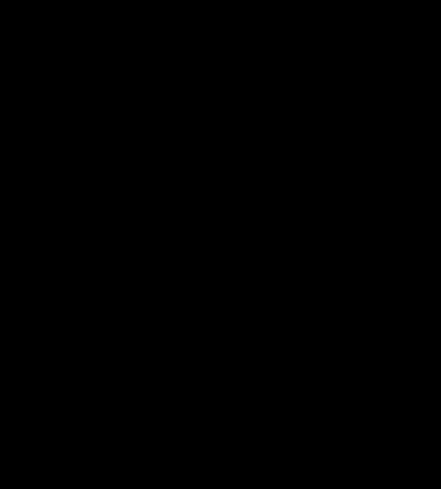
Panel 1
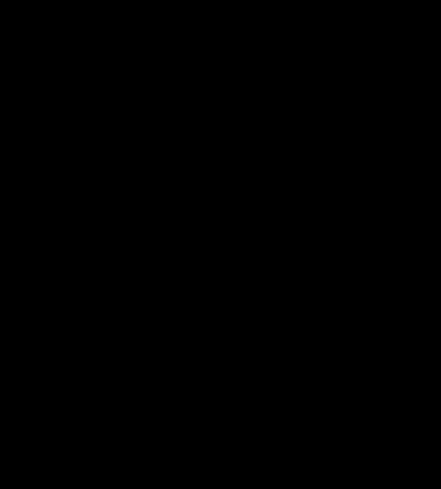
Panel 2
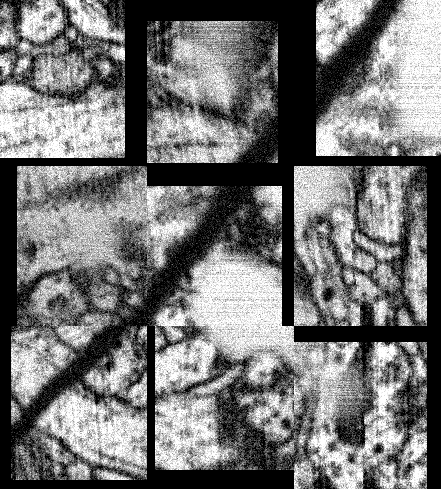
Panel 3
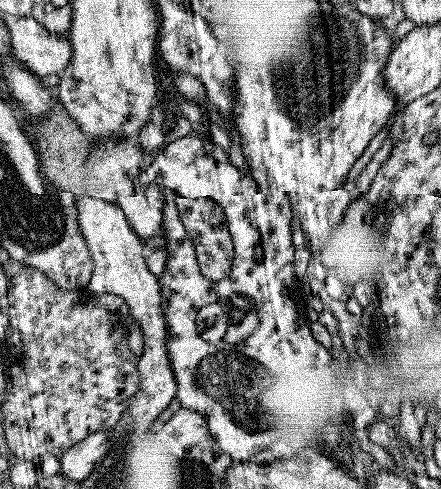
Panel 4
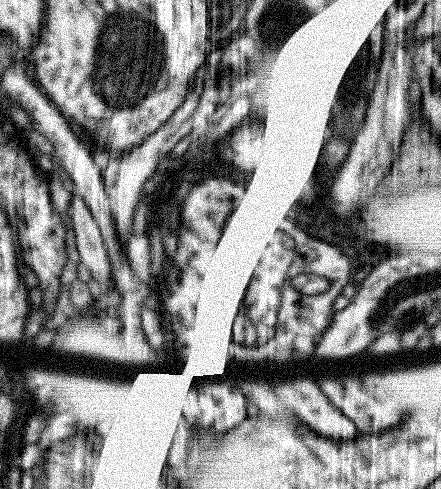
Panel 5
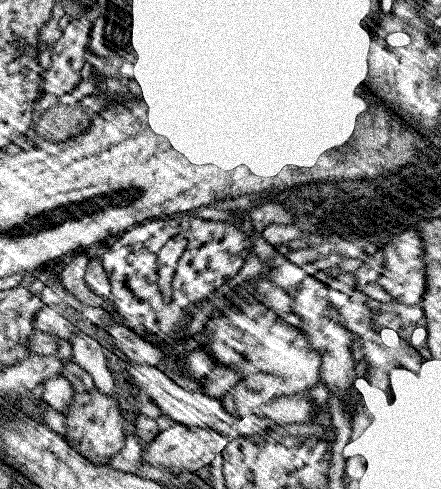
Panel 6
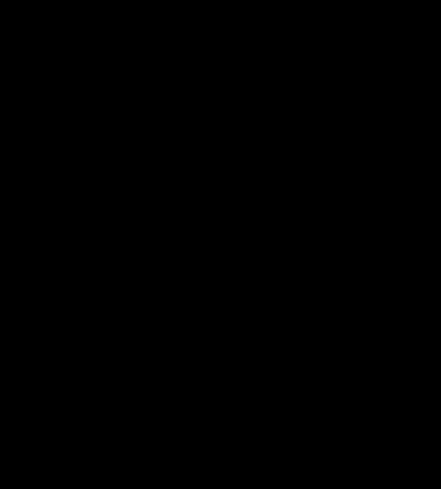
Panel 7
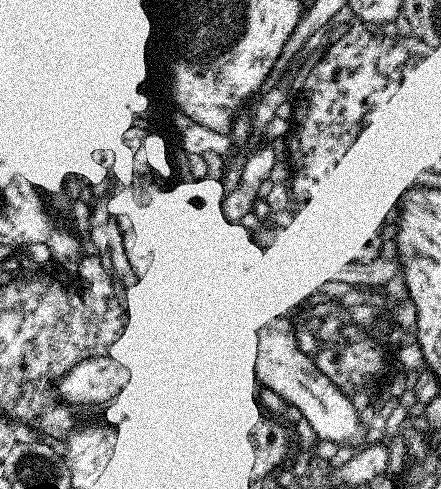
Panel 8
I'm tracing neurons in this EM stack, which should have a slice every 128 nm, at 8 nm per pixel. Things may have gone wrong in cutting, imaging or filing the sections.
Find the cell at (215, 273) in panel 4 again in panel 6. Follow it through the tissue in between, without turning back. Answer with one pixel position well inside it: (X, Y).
(171, 252)

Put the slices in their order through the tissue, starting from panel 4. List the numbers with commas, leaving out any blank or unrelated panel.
4, 8, 5, 3, 6

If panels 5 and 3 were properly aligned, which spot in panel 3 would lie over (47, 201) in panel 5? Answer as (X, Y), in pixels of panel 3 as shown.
(384, 185)

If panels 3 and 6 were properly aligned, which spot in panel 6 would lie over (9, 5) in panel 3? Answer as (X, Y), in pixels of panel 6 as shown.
(21, 63)

